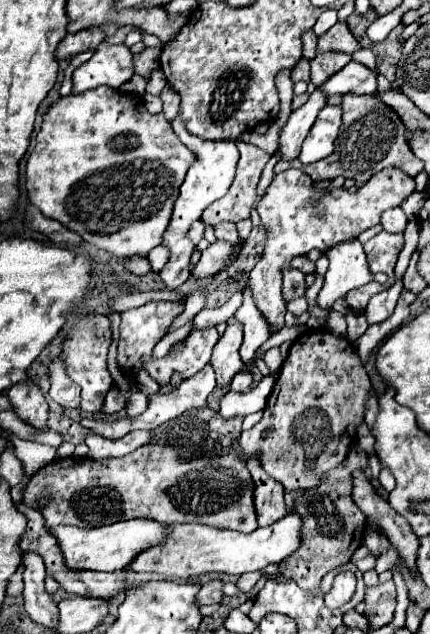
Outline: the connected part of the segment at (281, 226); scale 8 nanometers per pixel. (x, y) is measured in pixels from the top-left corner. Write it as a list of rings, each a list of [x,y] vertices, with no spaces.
[[[386,168],[374,174],[362,188],[354,193],[339,187],[326,194],[320,200],[318,190],[312,188],[310,176],[300,170],[286,170],[274,176],[266,194],[258,202],[258,214],[262,224],[266,226],[266,248],[260,262],[250,272],[250,290],[256,302],[256,308],[270,320],[270,332],[284,328],[286,304],[282,298],[282,266],[290,264],[290,260],[298,254],[306,254],[312,248],[326,252],[334,244],[354,240],[360,232],[376,226],[380,222],[380,214],[388,208],[400,206],[404,198],[414,192],[414,180],[406,176],[398,168]]]

